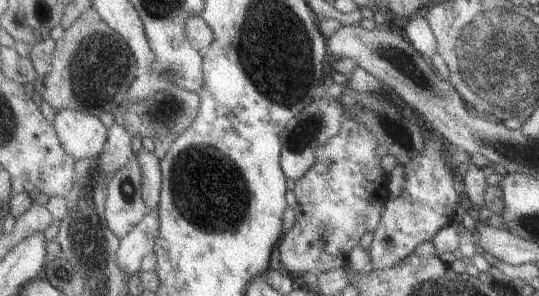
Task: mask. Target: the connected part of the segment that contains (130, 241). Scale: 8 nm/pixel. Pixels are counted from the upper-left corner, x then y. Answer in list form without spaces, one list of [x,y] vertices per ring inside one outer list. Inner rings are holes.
[[[148,210],[145,218],[121,239],[117,262],[129,277],[141,272],[141,262],[150,252],[154,253],[161,228],[161,212]]]

